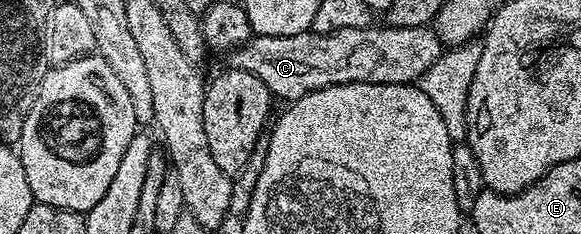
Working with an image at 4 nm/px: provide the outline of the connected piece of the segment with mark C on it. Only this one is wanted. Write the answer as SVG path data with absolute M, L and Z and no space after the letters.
M372 24L365 28L341 28L341 32L329 32L316 36L308 32L302 36L265 36L255 34L250 40L243 43L236 50L226 55L226 65L232 70L253 72L265 88L276 99L287 98L293 103L301 96L314 90L329 88L337 84L408 84L418 83L421 75L443 56L444 45L439 41L431 26L418 26L417 28L397 28L386 24Z

